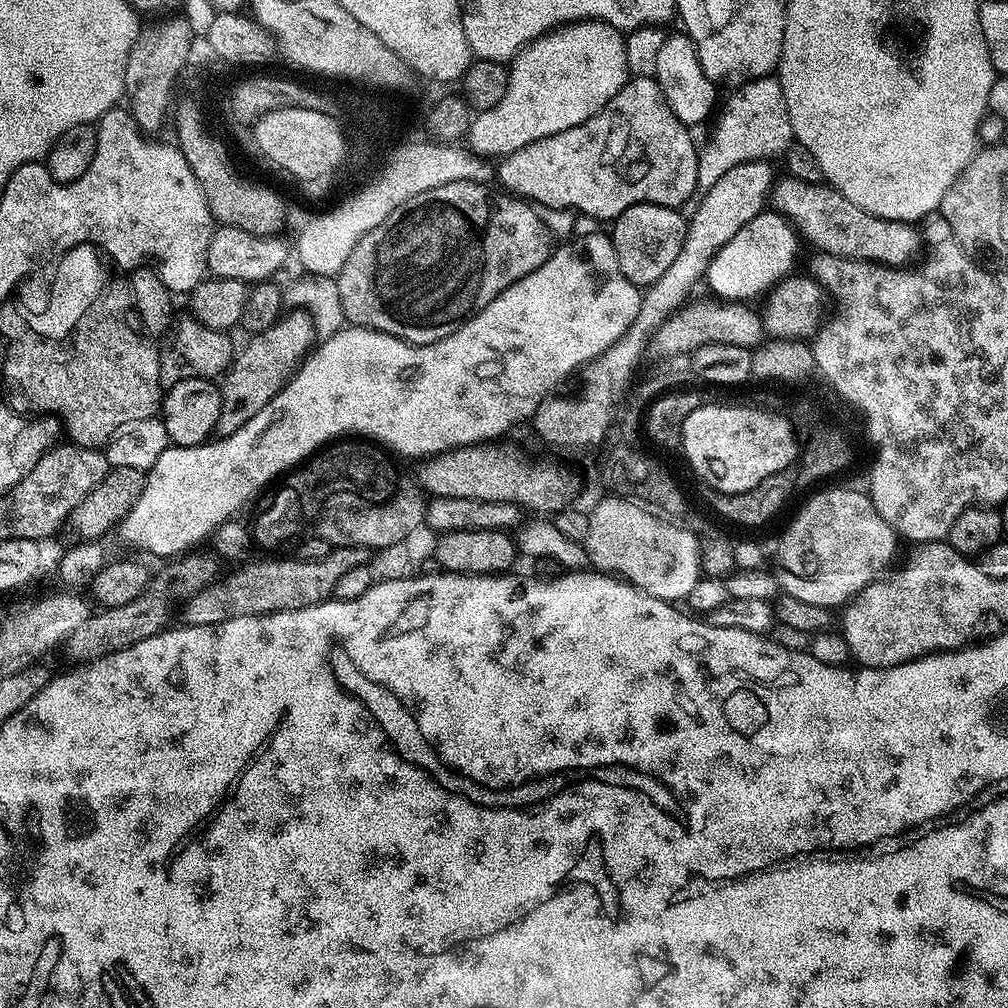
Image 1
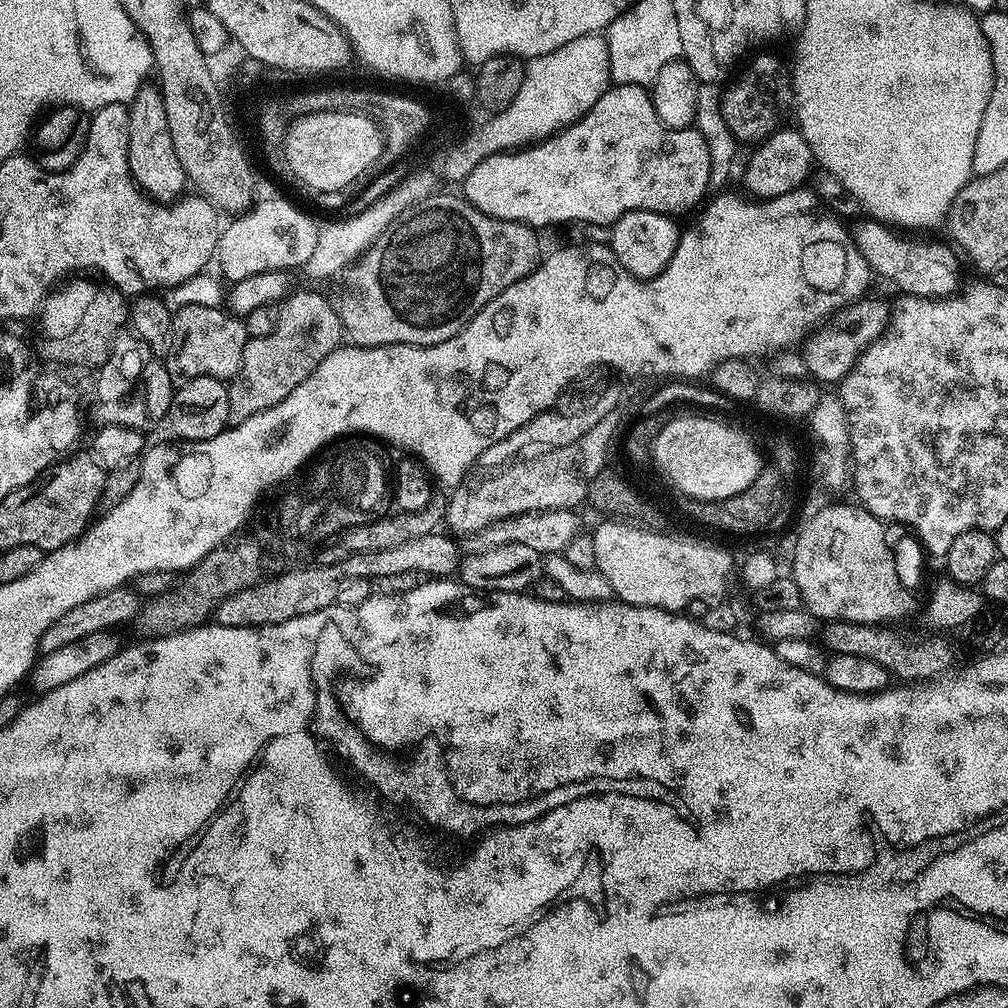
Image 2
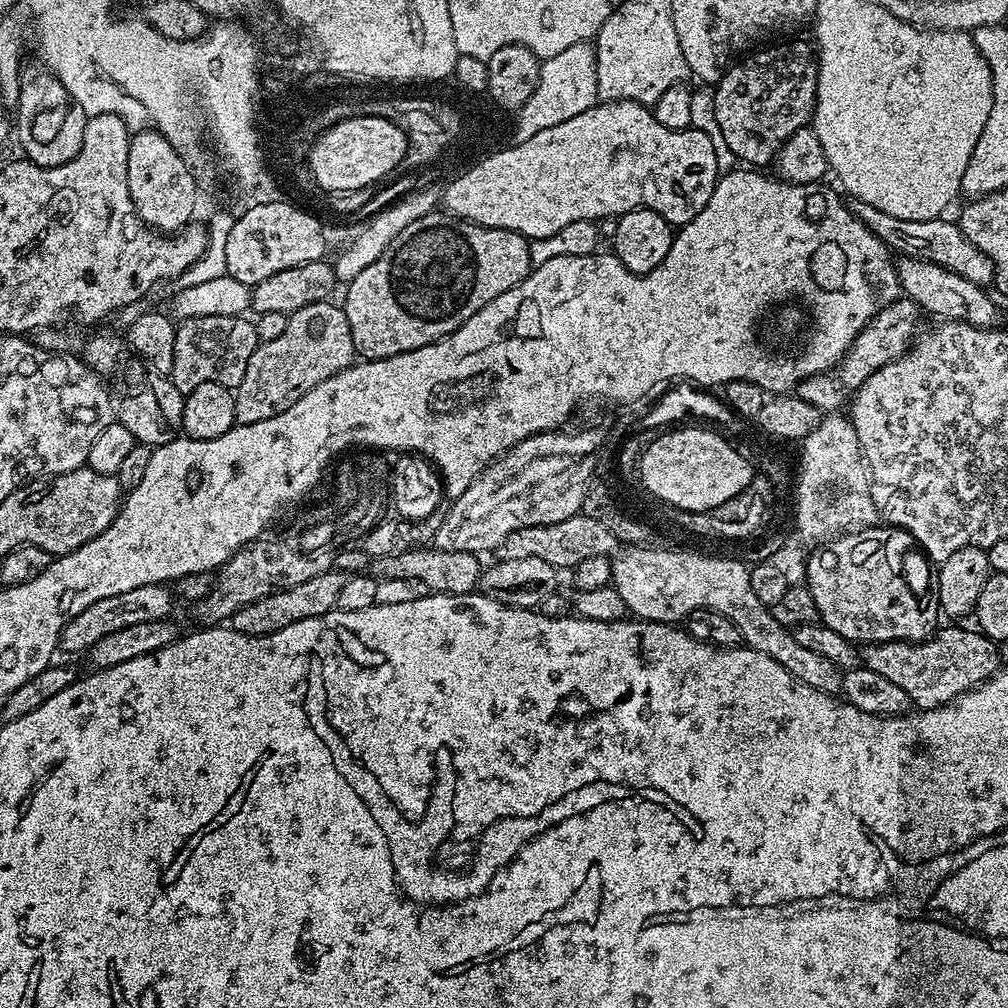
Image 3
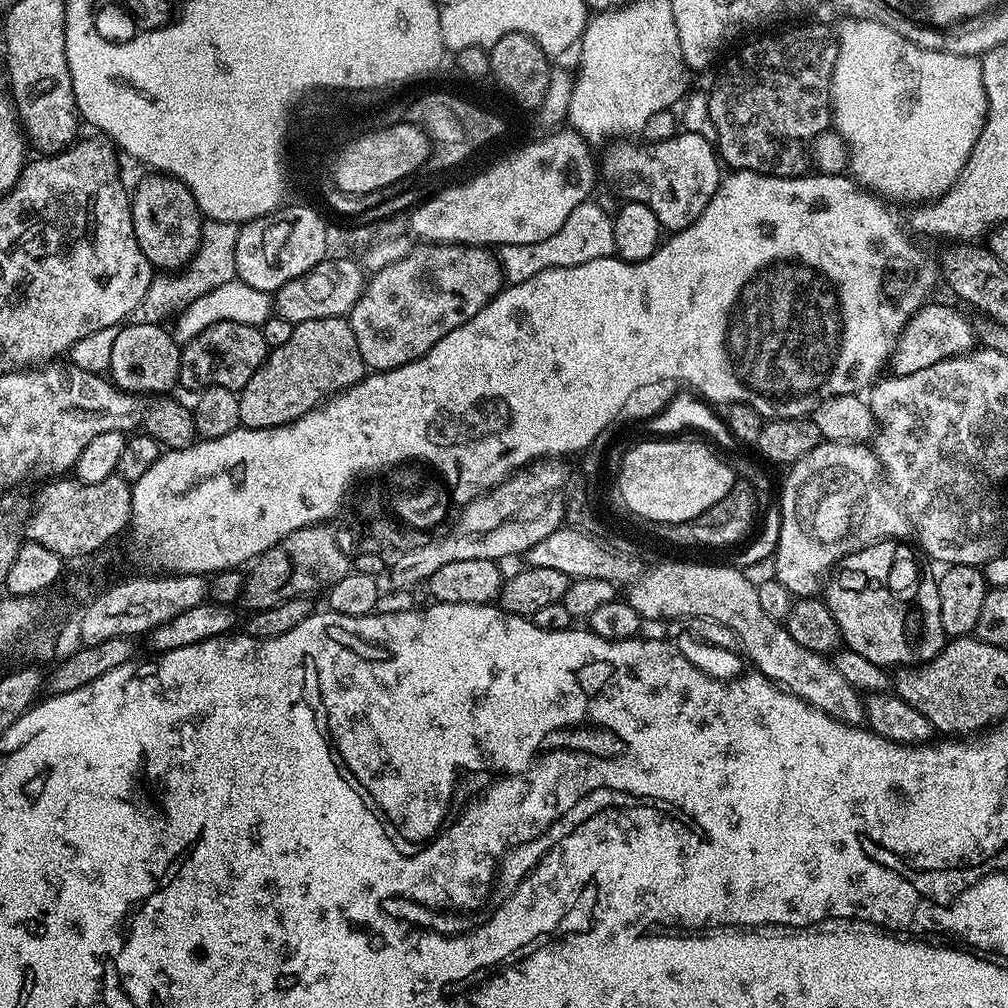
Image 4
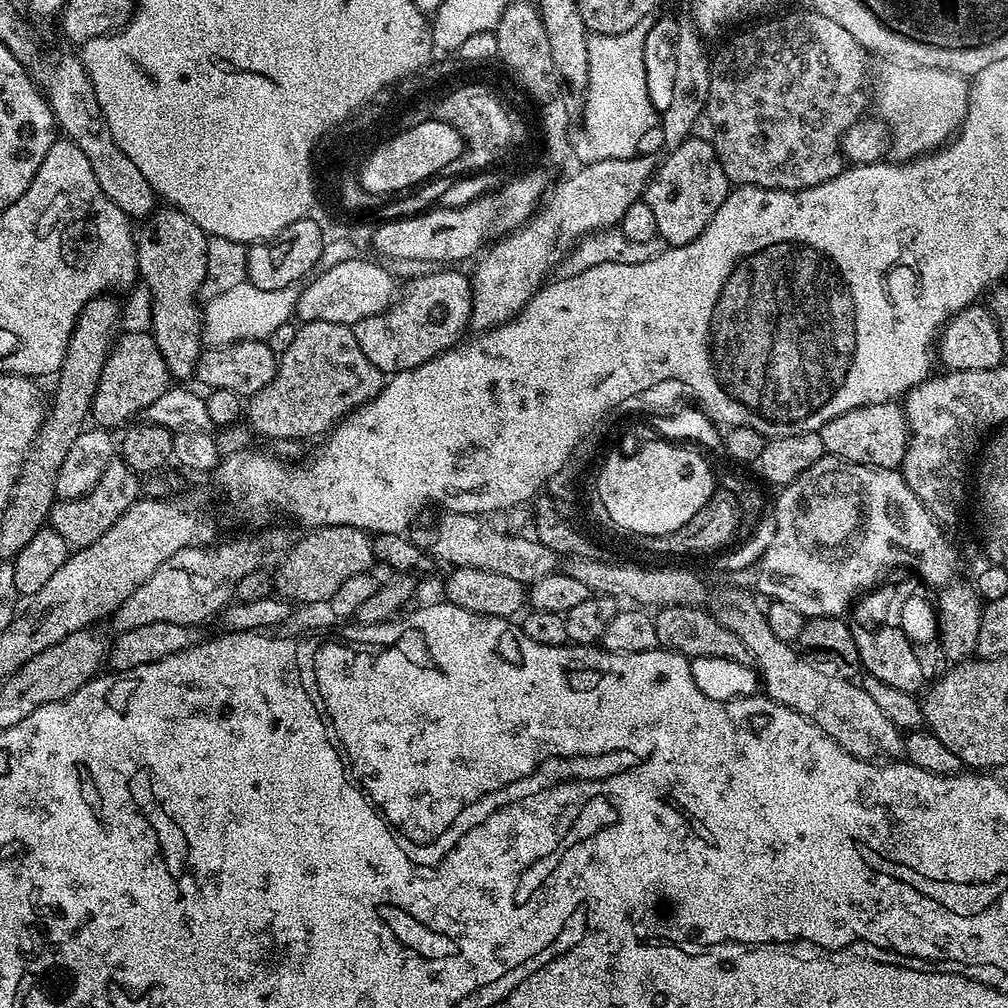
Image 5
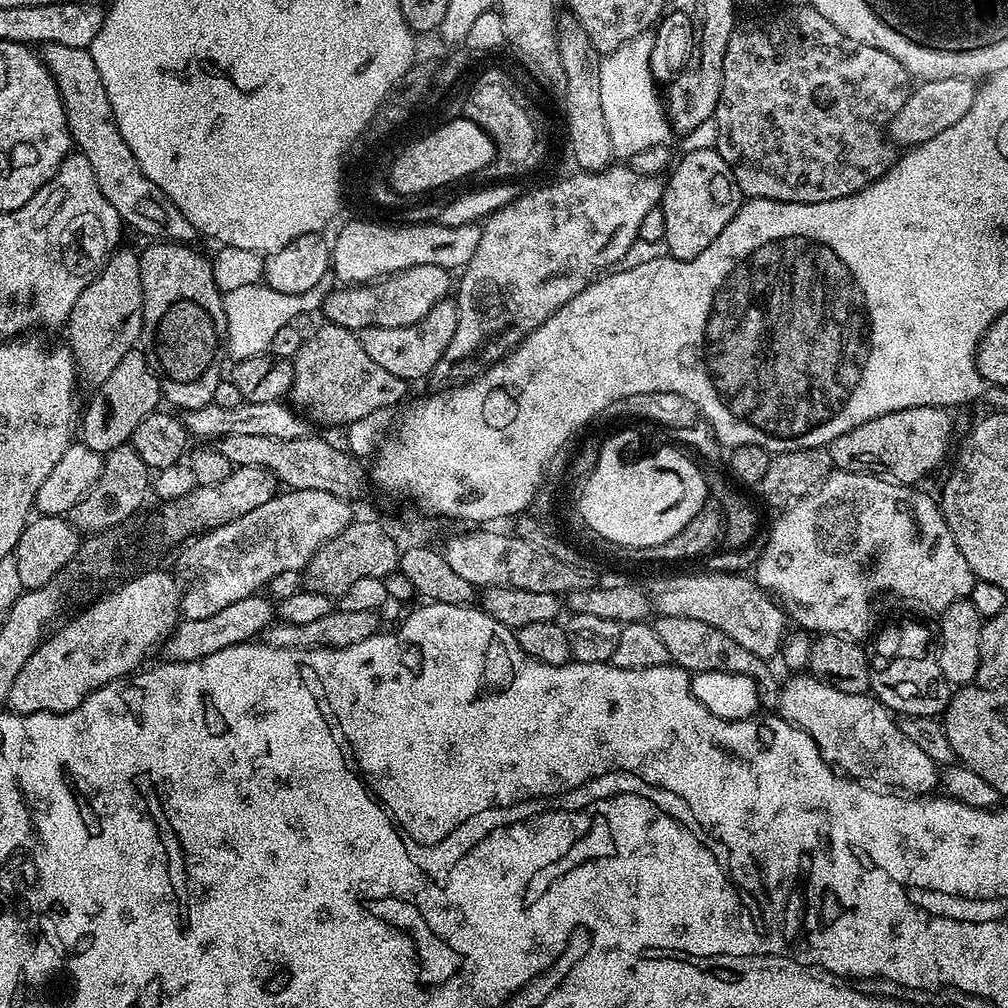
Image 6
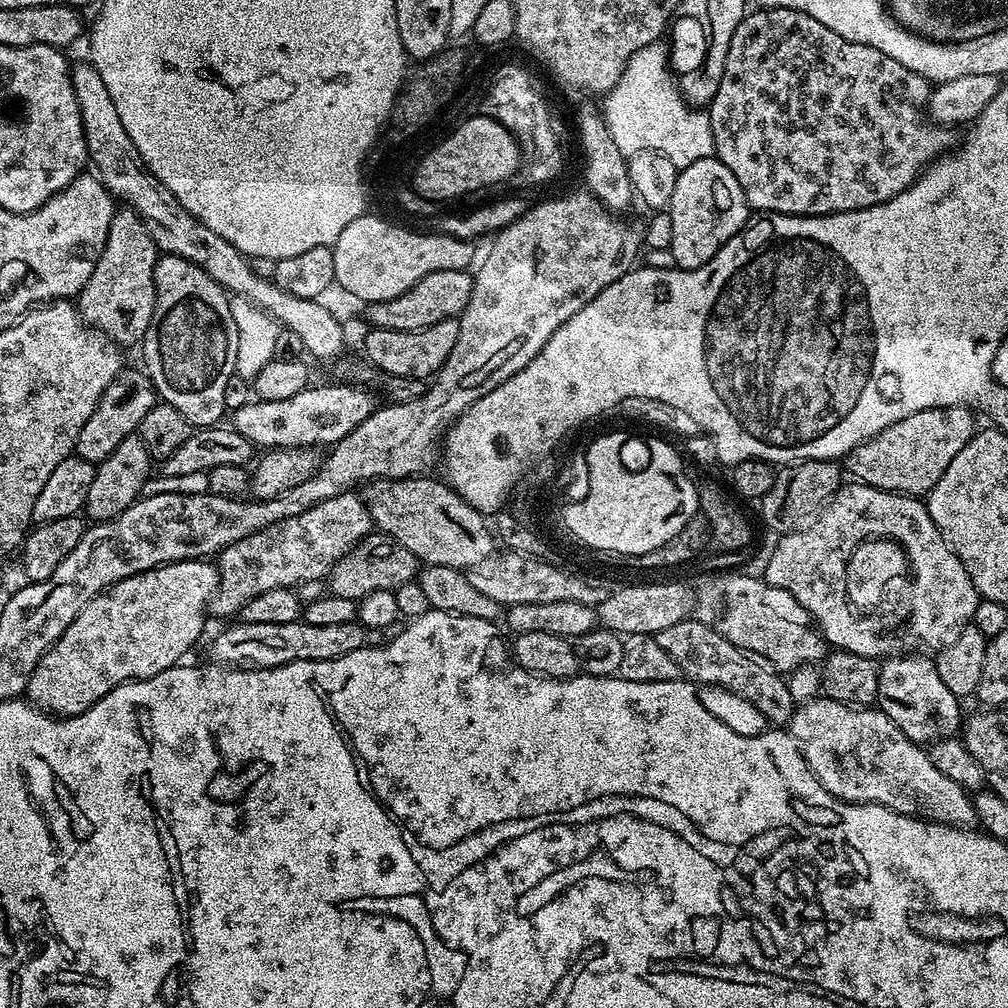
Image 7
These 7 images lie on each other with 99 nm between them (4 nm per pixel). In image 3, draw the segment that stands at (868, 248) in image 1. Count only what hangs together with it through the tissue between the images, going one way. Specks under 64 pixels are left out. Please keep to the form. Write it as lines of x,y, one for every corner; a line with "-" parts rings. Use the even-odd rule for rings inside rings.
904,258
896,264
903,295
913,300
925,313
940,316
941,321
961,320
975,328
995,328
1001,323
996,304
985,289
970,282
962,274
950,272
932,261

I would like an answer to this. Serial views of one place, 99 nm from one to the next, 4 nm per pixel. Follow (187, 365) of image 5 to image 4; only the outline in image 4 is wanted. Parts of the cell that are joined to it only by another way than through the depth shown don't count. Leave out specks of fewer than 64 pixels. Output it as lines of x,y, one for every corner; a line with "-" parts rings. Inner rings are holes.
144,174
130,192
132,202
132,221
134,222
134,238
138,238
138,246
142,254
152,263
153,269
165,273
175,273
183,270
194,258
199,249
202,213
194,202
194,194
180,180
163,174

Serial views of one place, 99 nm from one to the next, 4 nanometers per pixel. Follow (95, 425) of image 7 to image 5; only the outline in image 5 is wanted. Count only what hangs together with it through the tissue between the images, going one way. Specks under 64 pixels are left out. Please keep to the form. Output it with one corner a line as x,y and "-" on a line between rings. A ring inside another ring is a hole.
151,331
125,332
115,337
112,351
102,366
100,381
92,399
91,419
105,430
120,430
143,413
170,387
166,358
158,350

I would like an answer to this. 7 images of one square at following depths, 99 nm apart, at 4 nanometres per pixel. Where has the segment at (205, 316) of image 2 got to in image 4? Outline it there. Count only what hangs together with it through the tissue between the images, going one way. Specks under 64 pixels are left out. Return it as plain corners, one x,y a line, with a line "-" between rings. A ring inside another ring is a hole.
234,321
218,322
202,330
197,337
181,347
179,387
195,390
228,388
239,393
262,366
269,351
264,333
259,327

